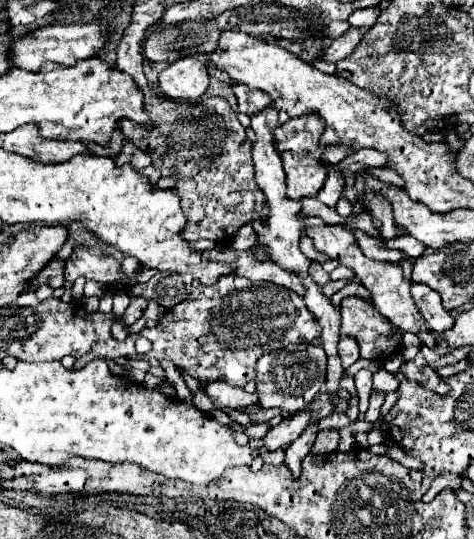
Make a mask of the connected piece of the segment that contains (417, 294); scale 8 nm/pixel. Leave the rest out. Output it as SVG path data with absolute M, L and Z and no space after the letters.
M412 283L412 297L414 297L424 321L428 323L428 327L432 331L442 333L452 327L454 319L448 315L448 311L444 311L440 295L436 291L432 291L430 287L422 287L422 283Z

